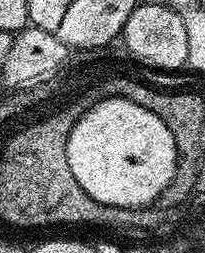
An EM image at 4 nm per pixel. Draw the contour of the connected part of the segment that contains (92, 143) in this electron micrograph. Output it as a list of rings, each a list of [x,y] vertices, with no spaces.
[[[106,98],[89,108],[68,134],[69,166],[77,184],[93,199],[111,207],[148,208],[179,171],[179,144],[156,113],[133,101]]]

